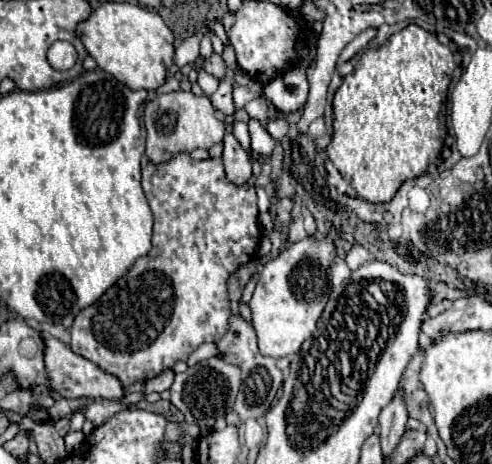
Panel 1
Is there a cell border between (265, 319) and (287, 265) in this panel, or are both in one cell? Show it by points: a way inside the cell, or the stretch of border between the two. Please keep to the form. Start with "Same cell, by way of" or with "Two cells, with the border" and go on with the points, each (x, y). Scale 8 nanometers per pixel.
Same cell, by way of (277, 293)

